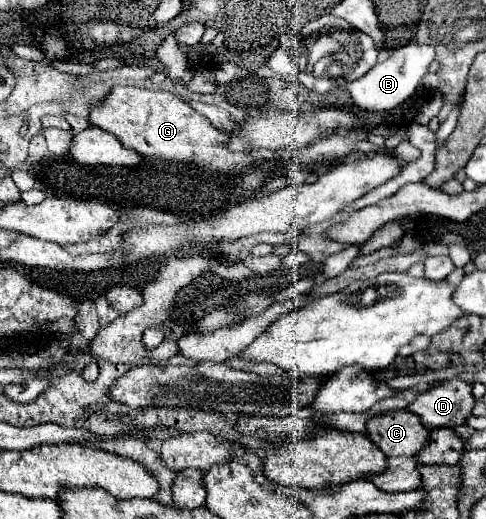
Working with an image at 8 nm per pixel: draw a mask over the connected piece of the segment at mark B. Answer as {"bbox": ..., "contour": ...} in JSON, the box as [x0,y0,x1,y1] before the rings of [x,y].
{"bbox":[347,41,435,111],"contour":[[[411,41],[403,47],[397,47],[383,63],[377,63],[361,79],[347,85],[353,103],[365,111],[391,111],[399,107],[403,101],[407,101],[417,91],[433,59],[435,59],[435,49],[431,45]]]}

